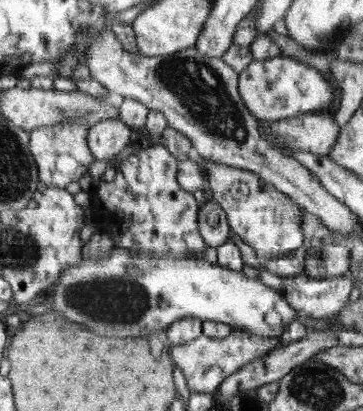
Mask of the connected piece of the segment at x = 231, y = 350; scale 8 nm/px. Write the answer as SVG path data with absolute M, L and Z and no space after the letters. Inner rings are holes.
M235 329L226 338L211 338L203 334L191 343L171 346L171 353L175 365L184 371L191 393L210 394L217 391L227 377L281 346L282 336L263 337Z

